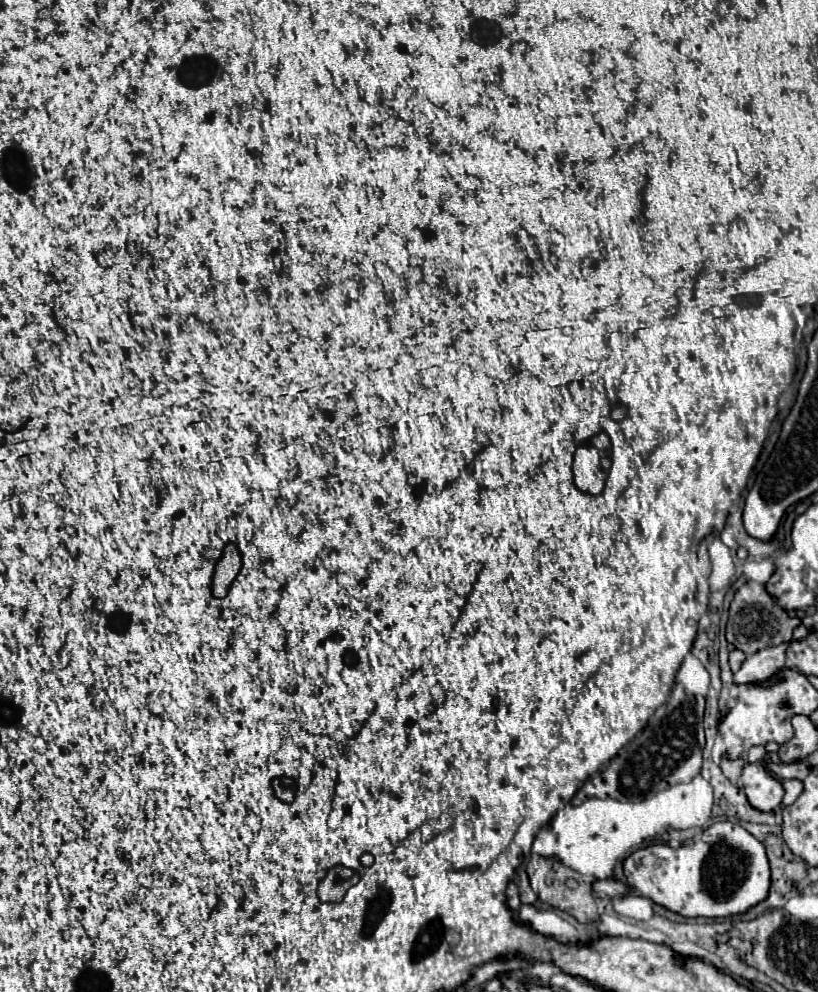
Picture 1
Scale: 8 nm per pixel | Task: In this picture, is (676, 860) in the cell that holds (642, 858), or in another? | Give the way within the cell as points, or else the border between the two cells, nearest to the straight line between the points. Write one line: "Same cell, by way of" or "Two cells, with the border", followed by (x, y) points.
Same cell, by way of (659, 861)

